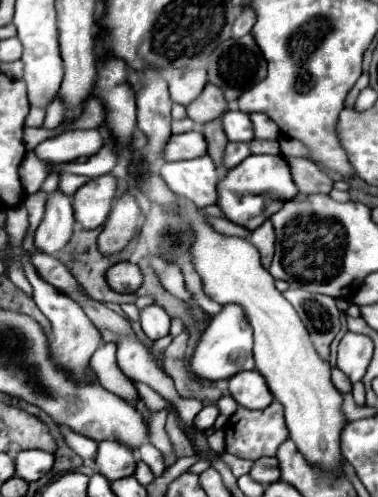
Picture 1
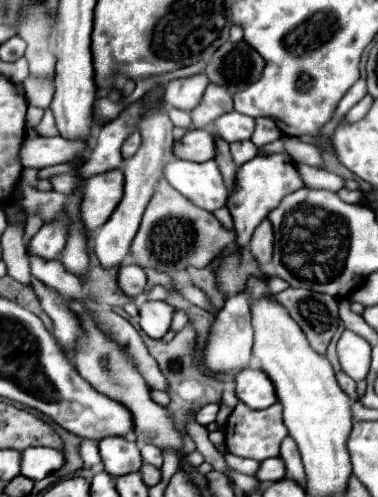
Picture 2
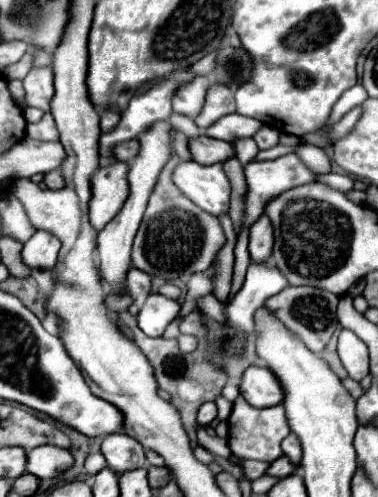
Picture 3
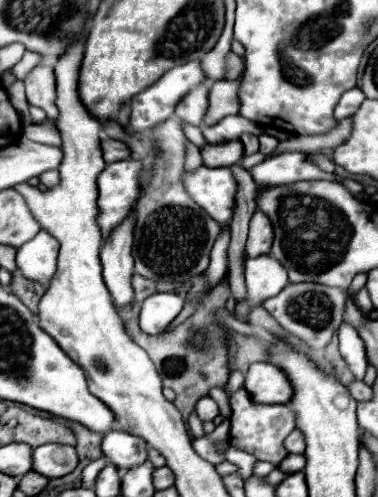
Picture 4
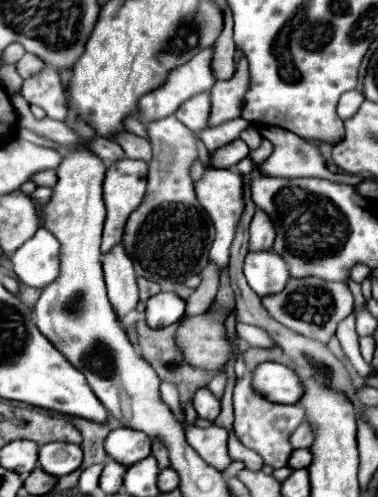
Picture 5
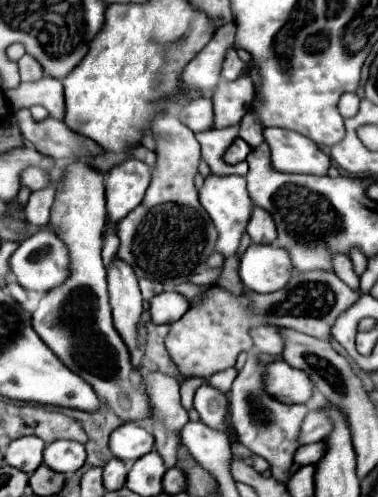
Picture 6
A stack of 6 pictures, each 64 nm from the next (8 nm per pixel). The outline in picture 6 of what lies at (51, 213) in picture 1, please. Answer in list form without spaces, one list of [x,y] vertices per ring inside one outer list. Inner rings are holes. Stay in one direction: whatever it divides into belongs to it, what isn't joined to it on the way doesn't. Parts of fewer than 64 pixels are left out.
[[[38,232],[36,236],[30,236],[26,242],[18,246],[18,250],[10,256],[10,268],[18,280],[18,284],[24,290],[32,292],[48,292],[66,280],[66,244],[52,236],[52,232]]]

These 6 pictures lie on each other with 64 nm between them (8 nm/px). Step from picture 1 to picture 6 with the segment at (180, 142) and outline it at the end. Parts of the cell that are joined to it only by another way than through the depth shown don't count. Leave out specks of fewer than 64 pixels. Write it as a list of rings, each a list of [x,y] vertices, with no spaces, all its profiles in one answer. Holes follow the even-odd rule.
[[[236,138],[236,140],[232,142],[232,146],[226,150],[224,160],[226,160],[228,164],[238,164],[238,162],[246,160],[246,156],[250,154],[250,150],[252,150],[252,146],[248,146],[242,138]]]

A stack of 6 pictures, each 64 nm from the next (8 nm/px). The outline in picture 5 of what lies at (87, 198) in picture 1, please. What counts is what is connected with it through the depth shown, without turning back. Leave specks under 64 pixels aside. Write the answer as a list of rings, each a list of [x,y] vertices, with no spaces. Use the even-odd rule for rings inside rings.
[[[116,160],[108,170],[104,178],[104,202],[106,202],[106,222],[104,222],[104,234],[102,234],[102,254],[110,252],[116,244],[120,244],[120,228],[124,228],[124,220],[132,214],[134,208],[144,198],[148,182],[148,164],[144,160]]]

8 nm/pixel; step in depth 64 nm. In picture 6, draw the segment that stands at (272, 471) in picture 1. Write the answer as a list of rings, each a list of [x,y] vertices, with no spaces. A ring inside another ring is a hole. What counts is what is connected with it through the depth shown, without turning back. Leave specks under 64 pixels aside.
[[[320,440],[320,442],[314,442],[314,444],[304,444],[298,448],[296,452],[296,462],[306,466],[306,464],[316,464],[326,452],[326,444]]]

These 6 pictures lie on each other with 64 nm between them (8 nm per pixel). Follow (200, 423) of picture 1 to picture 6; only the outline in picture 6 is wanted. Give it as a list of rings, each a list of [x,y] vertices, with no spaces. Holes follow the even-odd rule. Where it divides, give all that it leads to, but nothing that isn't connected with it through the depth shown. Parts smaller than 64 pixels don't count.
[[[202,384],[196,390],[194,396],[194,408],[200,414],[200,420],[214,428],[224,432],[228,438],[232,438],[232,430],[226,424],[226,414],[228,414],[228,396],[224,392],[220,392],[218,388],[210,386],[210,384]]]

